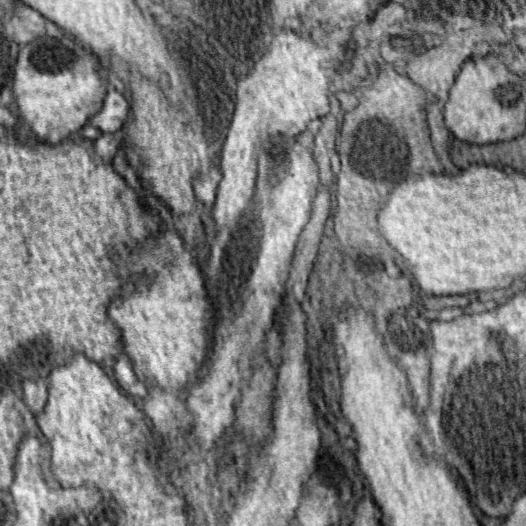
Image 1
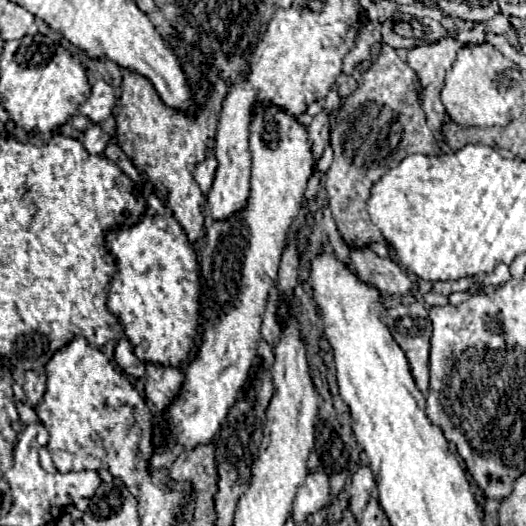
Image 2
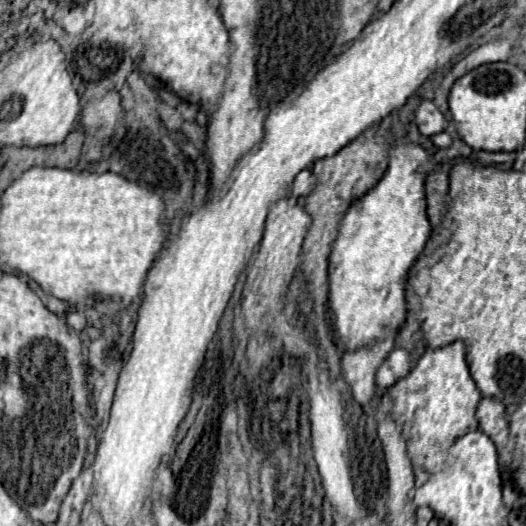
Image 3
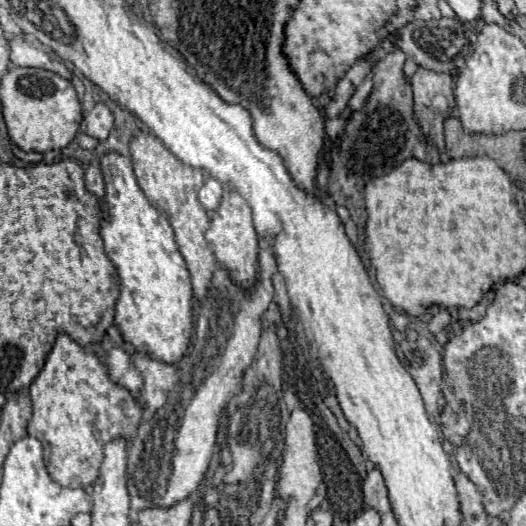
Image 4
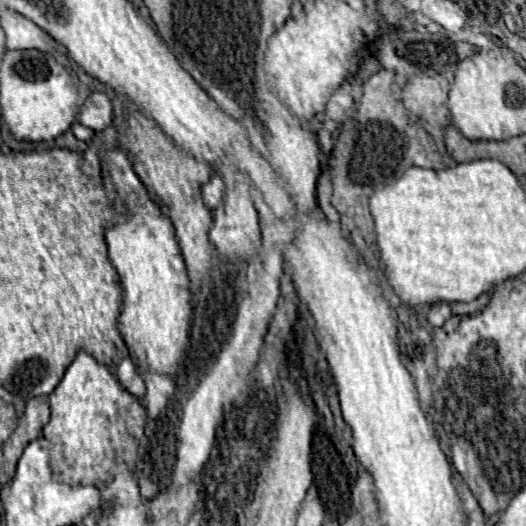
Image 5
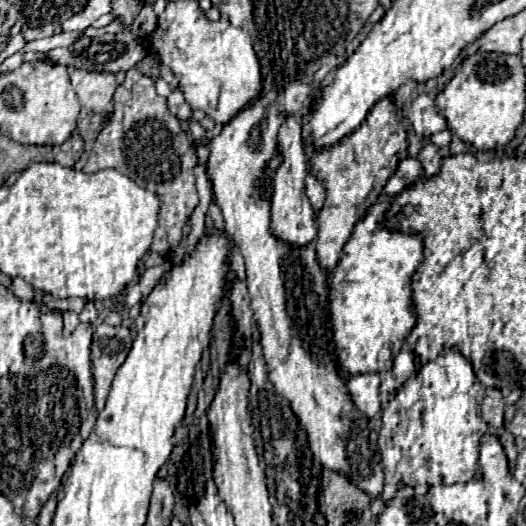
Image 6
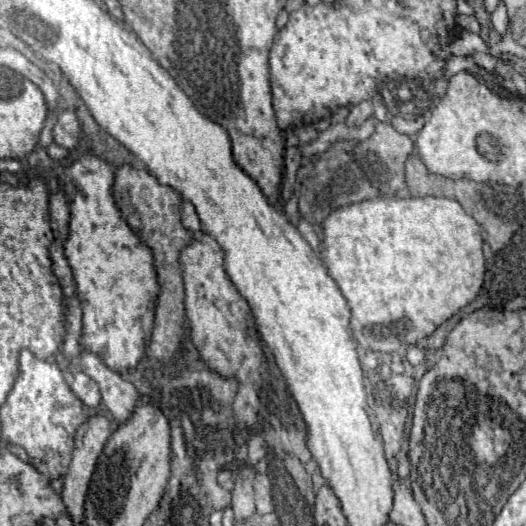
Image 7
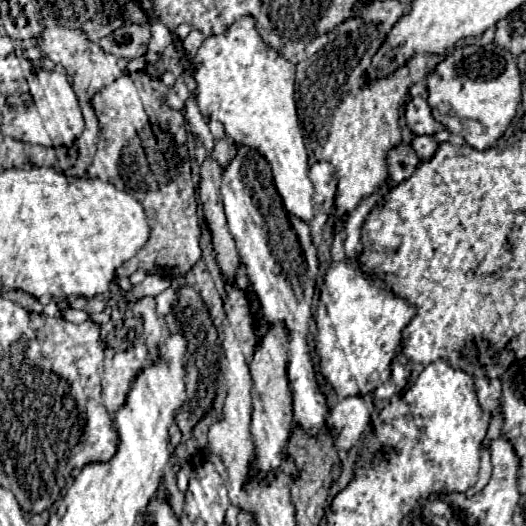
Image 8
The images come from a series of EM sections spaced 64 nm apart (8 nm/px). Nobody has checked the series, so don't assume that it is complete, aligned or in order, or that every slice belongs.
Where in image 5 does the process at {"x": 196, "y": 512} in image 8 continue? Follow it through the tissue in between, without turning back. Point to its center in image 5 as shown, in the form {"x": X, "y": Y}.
{"x": 312, "y": 517}

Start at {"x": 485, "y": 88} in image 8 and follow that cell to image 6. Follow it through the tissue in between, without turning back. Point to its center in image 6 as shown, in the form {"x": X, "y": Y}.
{"x": 484, "y": 104}

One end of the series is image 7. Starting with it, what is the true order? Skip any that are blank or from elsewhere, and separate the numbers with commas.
7, 3, 4, 5, 6, 2, 1, 8

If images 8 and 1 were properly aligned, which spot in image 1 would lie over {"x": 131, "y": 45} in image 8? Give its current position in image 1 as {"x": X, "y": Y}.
{"x": 390, "y": 46}

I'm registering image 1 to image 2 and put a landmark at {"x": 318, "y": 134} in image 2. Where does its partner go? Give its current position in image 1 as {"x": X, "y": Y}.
{"x": 324, "y": 146}

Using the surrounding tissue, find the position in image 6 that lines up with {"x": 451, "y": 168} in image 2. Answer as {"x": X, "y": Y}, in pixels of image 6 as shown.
{"x": 72, "y": 186}

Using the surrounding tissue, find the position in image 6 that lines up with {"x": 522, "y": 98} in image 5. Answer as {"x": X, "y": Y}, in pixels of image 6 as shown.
{"x": 5, "y": 102}

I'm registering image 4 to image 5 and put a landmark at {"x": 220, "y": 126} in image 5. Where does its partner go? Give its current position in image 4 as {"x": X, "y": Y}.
{"x": 219, "y": 124}

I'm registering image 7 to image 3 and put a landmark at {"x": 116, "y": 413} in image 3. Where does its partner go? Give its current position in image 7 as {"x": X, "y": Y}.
{"x": 377, "y": 445}

